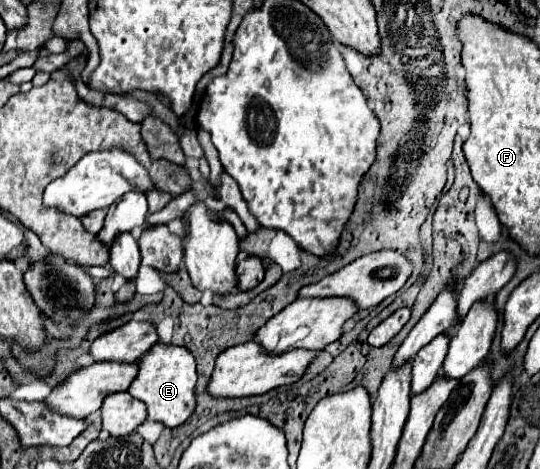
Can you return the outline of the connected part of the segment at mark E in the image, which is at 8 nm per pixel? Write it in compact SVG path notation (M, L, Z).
M155 344L151 352L139 362L139 374L129 388L133 398L139 398L147 406L147 418L161 422L167 428L177 428L187 422L195 410L195 384L197 384L197 362L187 348Z

